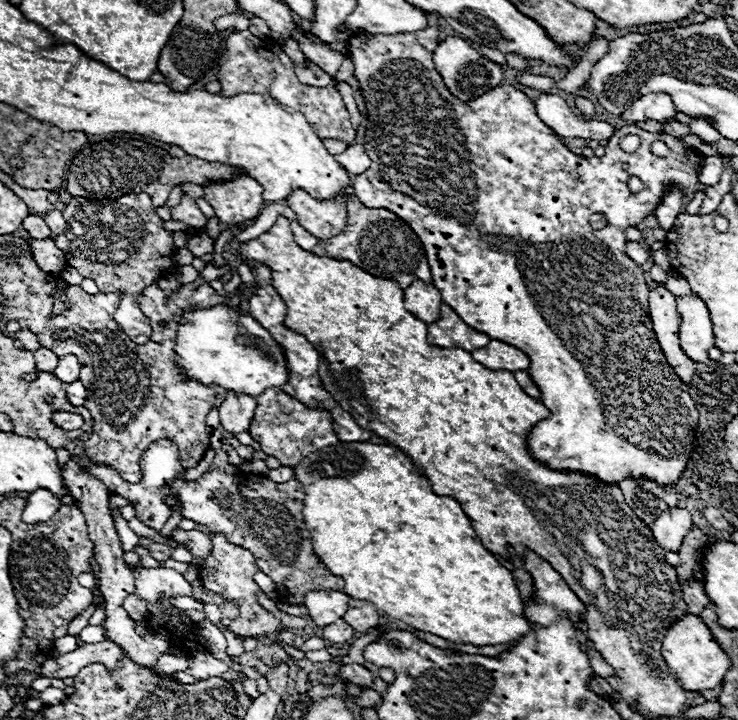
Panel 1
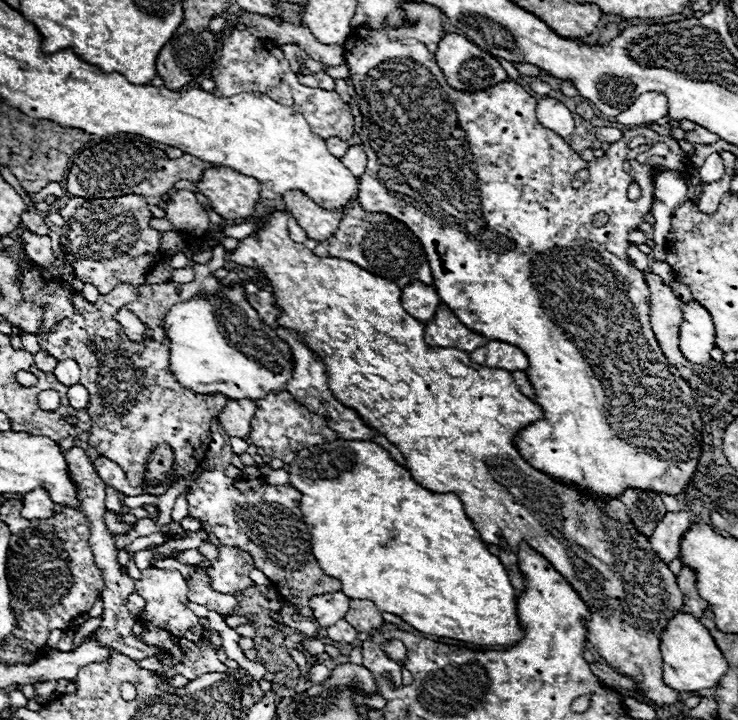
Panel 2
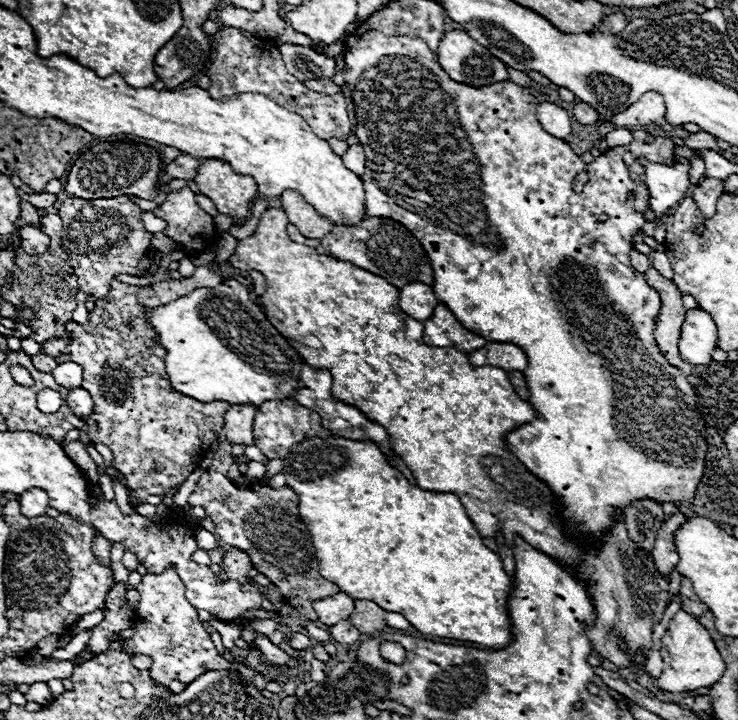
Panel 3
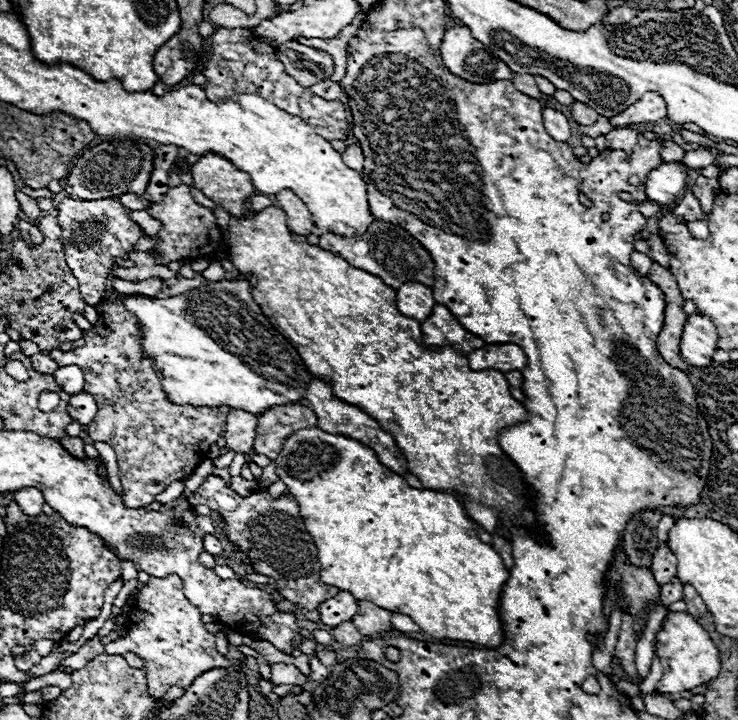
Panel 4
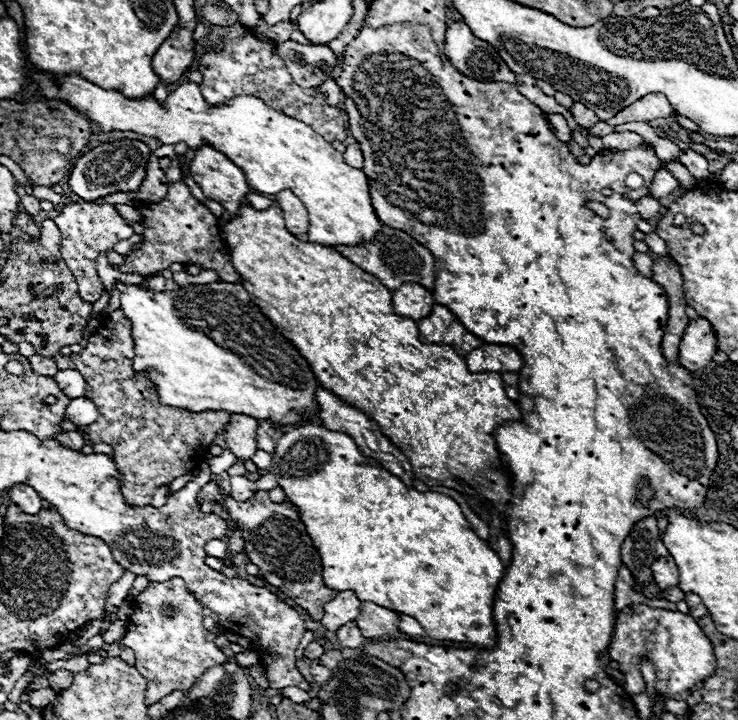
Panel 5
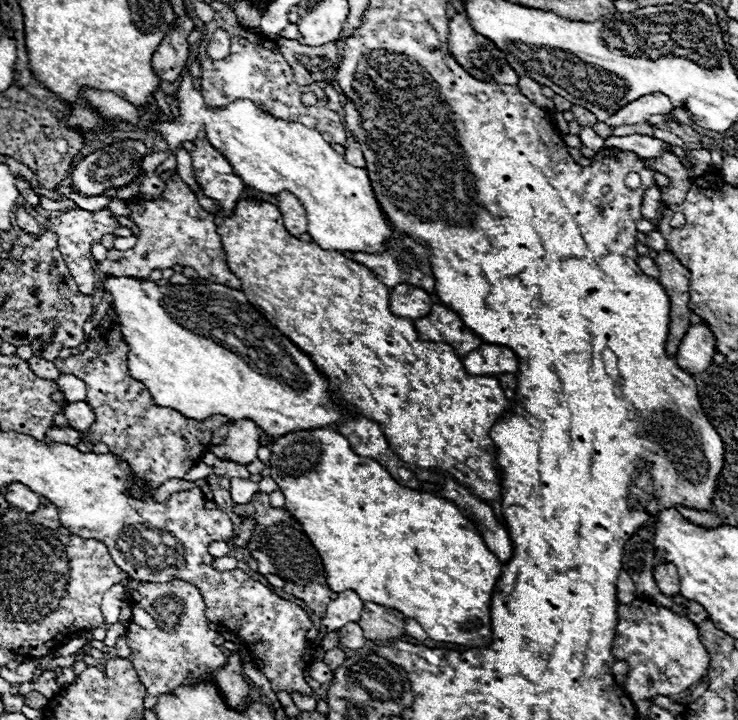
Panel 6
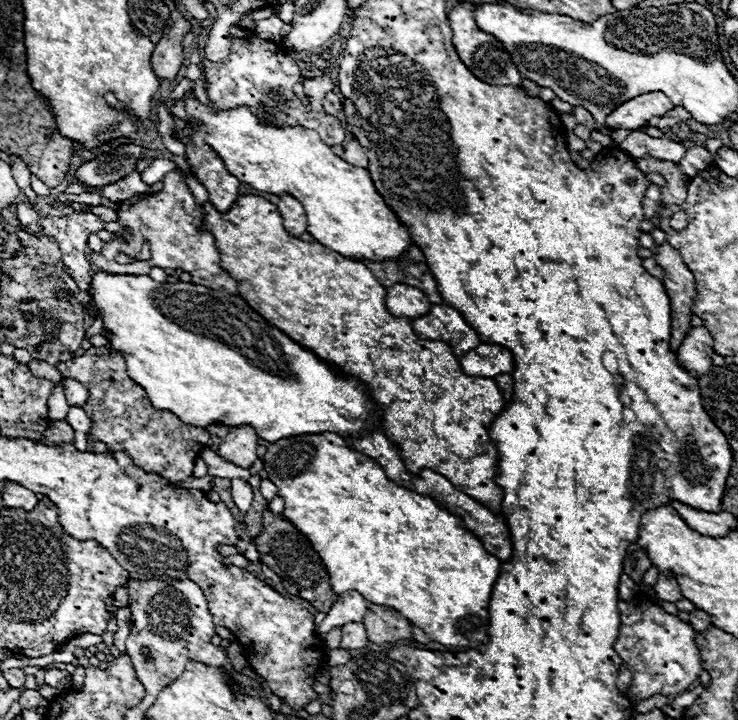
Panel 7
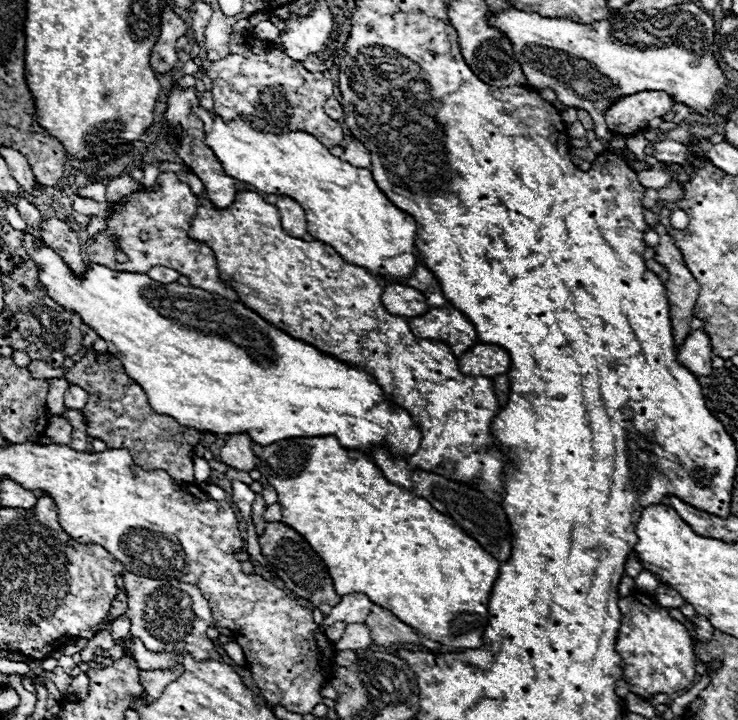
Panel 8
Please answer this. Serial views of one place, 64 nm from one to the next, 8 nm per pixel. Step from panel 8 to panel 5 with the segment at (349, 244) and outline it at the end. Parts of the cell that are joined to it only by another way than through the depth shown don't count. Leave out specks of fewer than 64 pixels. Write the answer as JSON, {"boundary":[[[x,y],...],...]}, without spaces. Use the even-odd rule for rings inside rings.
{"boundary":[[[28,66],[28,74],[38,82],[40,92],[46,98],[62,98],[72,108],[84,112],[92,122],[100,124],[102,130],[132,130],[144,136],[154,136],[162,144],[178,144],[186,142],[190,148],[198,148],[200,142],[208,142],[212,148],[222,152],[228,160],[232,160],[244,176],[250,180],[250,186],[260,194],[278,194],[282,190],[292,190],[300,202],[306,206],[310,216],[310,230],[308,240],[322,246],[340,246],[340,244],[366,244],[368,240],[376,238],[376,232],[380,232],[382,222],[376,216],[376,210],[370,200],[370,186],[366,180],[366,174],[358,168],[352,168],[344,162],[342,154],[332,148],[330,142],[326,142],[318,132],[314,132],[310,126],[306,126],[300,120],[294,120],[290,116],[284,116],[272,108],[268,108],[262,100],[254,96],[237,96],[226,101],[228,106],[210,106],[204,102],[204,96],[200,92],[200,86],[194,82],[184,82],[178,86],[178,90],[170,92],[164,106],[154,100],[152,96],[130,100],[126,96],[120,96],[116,90],[104,90],[96,84],[88,84],[88,80],[72,74],[68,76],[62,86],[54,84],[50,74],[38,72],[32,66]]]}

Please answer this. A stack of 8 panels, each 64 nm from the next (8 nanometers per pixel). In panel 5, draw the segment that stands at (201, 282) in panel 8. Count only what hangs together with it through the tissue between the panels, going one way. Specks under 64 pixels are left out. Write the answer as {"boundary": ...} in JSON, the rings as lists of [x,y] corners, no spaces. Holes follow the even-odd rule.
{"boundary":[[[182,180],[168,184],[168,194],[162,202],[158,204],[140,202],[136,210],[144,216],[142,248],[132,250],[126,256],[126,262],[116,266],[120,272],[152,276],[156,270],[166,270],[170,268],[170,264],[180,262],[180,264],[196,264],[202,270],[216,270],[220,282],[232,282],[232,284],[242,282],[242,278],[236,274],[236,270],[230,264],[230,256],[224,248],[224,240],[220,236],[216,216],[190,194],[188,186]]]}

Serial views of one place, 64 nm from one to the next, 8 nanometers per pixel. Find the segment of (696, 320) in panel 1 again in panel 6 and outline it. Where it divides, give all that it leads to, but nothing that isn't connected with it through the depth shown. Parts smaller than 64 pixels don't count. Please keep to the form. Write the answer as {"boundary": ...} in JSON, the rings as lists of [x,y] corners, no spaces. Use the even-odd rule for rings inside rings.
{"boundary":[[[694,324],[688,328],[678,354],[676,362],[690,374],[704,372],[712,364],[712,356],[716,354],[716,340],[714,334],[708,330],[706,324]]]}

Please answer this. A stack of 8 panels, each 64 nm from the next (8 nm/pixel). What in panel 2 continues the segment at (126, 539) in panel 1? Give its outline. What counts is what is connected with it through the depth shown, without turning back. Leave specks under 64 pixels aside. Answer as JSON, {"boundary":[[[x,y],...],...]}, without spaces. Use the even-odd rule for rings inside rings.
{"boundary":[[[106,486],[106,499],[105,505],[108,510],[112,510],[118,514],[118,517],[122,520],[123,513],[122,508],[118,500],[118,492],[112,487]]]}

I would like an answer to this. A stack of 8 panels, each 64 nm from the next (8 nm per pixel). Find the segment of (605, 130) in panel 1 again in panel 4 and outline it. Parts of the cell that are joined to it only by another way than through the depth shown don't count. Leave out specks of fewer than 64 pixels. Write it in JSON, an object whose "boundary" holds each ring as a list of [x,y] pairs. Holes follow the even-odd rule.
{"boundary":[[[544,108],[542,118],[544,118],[544,126],[552,138],[556,138],[558,142],[566,142],[570,138],[570,124],[562,112],[558,112],[554,108]],[[614,128],[610,134],[606,134],[606,144],[612,150],[626,150],[632,152],[634,144],[638,144],[638,130],[630,128]]]}

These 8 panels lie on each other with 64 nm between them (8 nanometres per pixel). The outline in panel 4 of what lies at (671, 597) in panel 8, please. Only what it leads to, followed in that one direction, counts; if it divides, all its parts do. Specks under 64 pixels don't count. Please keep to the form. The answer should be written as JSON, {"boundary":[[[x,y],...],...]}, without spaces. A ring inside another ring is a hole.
{"boundary":[[[662,544],[652,560],[652,574],[660,586],[670,584],[676,578],[676,556],[666,544]]]}

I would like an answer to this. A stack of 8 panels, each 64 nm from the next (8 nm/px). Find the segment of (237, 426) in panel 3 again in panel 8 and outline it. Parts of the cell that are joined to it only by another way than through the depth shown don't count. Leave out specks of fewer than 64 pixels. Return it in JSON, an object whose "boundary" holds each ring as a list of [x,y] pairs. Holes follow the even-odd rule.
{"boundary":[[[234,434],[226,438],[226,444],[220,448],[220,460],[236,470],[250,472],[256,468],[256,456],[252,452],[252,442],[246,434]]]}

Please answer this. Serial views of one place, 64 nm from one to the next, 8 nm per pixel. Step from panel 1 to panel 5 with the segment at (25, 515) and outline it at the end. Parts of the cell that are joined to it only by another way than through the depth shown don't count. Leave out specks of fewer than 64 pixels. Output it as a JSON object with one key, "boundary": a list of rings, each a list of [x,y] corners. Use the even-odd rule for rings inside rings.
{"boundary":[[[16,484],[8,490],[10,500],[20,506],[26,514],[38,514],[42,510],[42,498],[36,494],[34,488],[24,486],[24,484]]]}

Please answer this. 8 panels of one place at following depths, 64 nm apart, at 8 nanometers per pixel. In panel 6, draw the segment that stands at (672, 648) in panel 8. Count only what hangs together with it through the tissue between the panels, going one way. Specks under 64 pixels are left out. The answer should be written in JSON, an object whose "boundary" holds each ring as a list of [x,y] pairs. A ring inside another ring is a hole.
{"boundary":[[[644,598],[618,606],[612,654],[630,664],[630,678],[626,680],[624,690],[634,702],[652,696],[680,694],[700,682],[708,672],[708,652],[698,638],[696,624],[692,624],[686,616],[678,616]]]}

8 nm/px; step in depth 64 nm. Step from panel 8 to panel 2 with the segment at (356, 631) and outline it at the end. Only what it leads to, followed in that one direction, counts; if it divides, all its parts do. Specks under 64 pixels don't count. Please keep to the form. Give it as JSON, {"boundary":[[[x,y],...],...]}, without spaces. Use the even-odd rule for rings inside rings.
{"boundary":[[[338,620],[326,632],[328,632],[328,638],[332,638],[334,642],[340,642],[340,644],[352,644],[358,638],[356,628],[352,628],[346,620]]]}

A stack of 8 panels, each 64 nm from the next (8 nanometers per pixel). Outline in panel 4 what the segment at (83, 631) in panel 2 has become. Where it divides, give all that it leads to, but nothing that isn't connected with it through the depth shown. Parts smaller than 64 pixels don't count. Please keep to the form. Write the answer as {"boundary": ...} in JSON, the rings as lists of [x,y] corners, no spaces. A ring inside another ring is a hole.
{"boundary":[[[50,653],[48,656],[43,657],[41,661],[33,666],[29,671],[28,674],[31,678],[38,678],[45,674],[48,674],[56,669],[58,666],[58,662],[63,660],[66,656],[62,653]]]}

